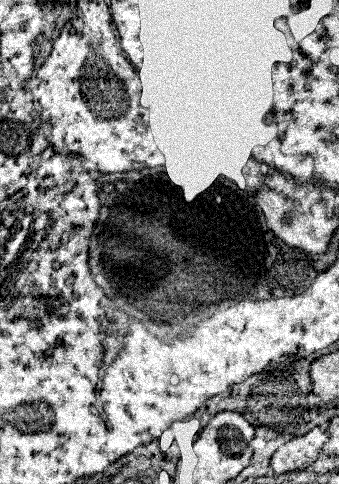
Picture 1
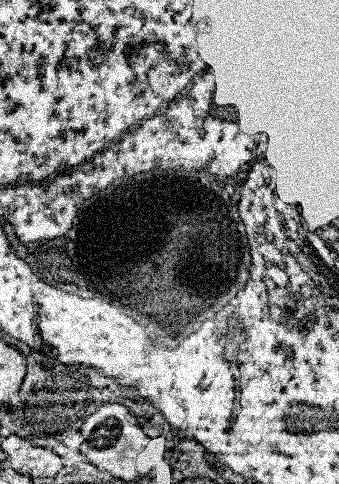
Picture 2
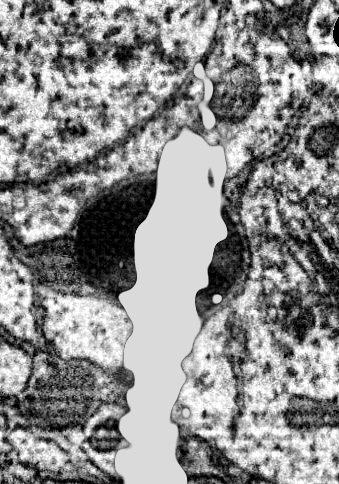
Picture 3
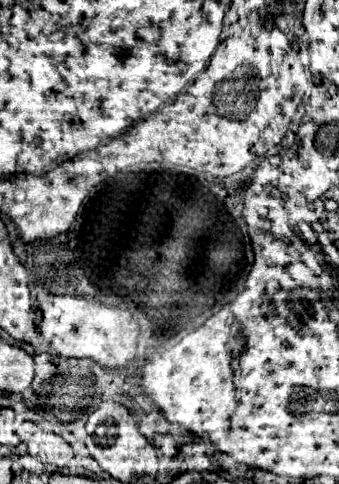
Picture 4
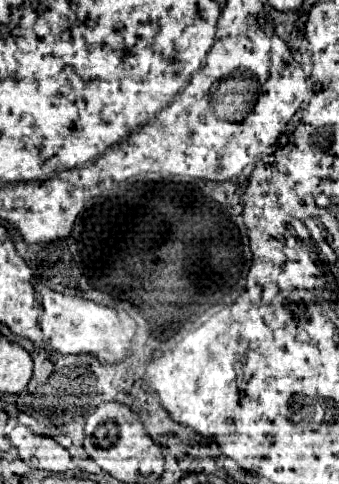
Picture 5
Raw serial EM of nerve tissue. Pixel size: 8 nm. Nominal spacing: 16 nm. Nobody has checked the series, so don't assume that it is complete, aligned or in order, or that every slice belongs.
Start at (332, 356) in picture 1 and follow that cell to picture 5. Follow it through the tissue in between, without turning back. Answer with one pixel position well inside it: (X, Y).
(6, 369)

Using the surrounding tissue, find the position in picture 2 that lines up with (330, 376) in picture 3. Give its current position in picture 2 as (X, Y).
(331, 379)

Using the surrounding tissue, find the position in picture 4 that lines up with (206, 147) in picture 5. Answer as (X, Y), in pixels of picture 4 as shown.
(207, 142)

